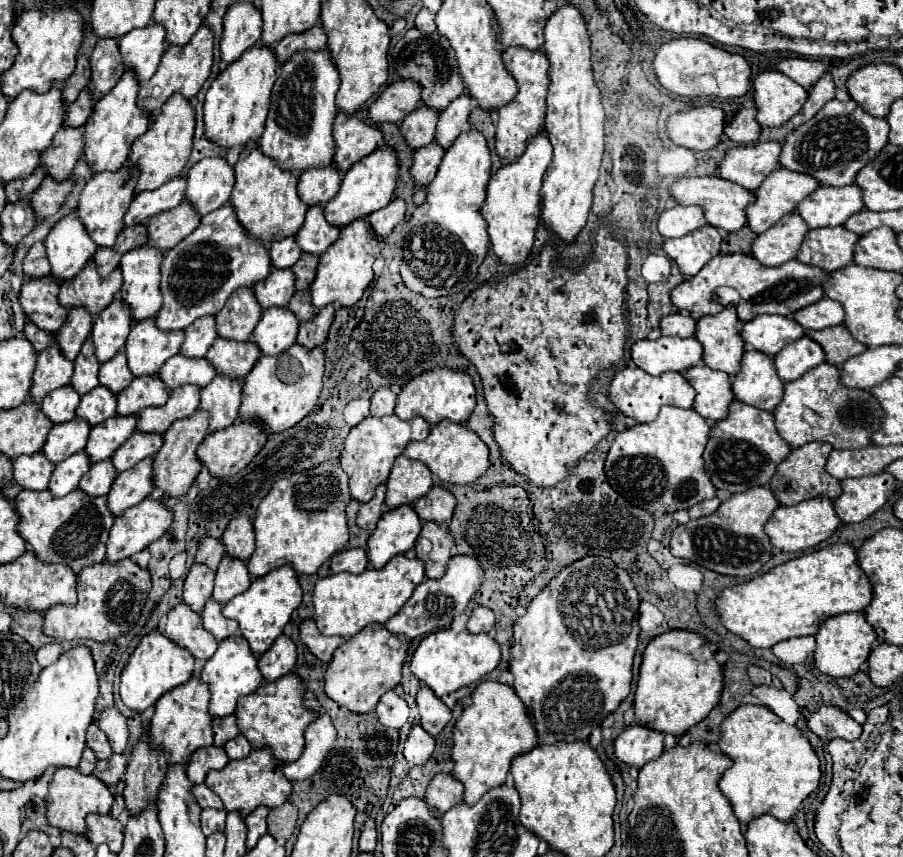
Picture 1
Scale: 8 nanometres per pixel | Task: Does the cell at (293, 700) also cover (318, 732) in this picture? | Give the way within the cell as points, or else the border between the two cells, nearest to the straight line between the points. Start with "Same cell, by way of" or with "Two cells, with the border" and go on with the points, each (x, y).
Two cells, with the border (284, 764), (299, 759), (305, 746), (305, 731), (318, 717), (318, 711), (305, 707), (304, 702), (307, 689)

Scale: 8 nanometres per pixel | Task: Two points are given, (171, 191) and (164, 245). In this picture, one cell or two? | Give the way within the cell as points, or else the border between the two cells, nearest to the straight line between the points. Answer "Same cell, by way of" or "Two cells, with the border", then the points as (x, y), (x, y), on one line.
Two cells, with the border (145, 223), (146, 220), (148, 220), (148, 218), (151, 218), (153, 215), (158, 215), (163, 211), (174, 209), (185, 200)

